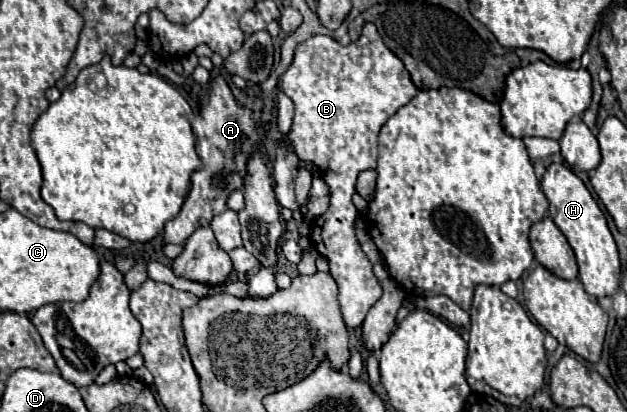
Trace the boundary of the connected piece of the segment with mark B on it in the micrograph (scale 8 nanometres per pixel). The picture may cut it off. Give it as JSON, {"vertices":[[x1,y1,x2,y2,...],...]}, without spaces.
{"vertices":[[367,23,363,27,361,37,343,47,335,39,327,35,315,35,301,43,295,51,295,59,291,67,285,71,281,79,281,89,283,93,295,103,295,117,293,117,293,127,289,131,289,141,293,143,299,159,313,163,325,183,331,189,331,205,327,213,323,213,313,225,311,225,311,243,319,251,319,255,329,259,331,265,331,277,339,285,339,303,341,303,341,313,345,319,347,329,357,329,361,327,367,311,373,307,373,303,379,301,381,297,381,285,377,277,373,275,373,265,361,251,357,239,355,239,355,221,359,217,359,211,355,209,351,197,355,193,355,183,357,175,367,169,377,167,377,135,383,123,403,105,407,105,415,93,417,87,411,83,411,75,407,75,407,69,403,67,401,59,393,55,381,35,377,33,377,27,373,23]]}

